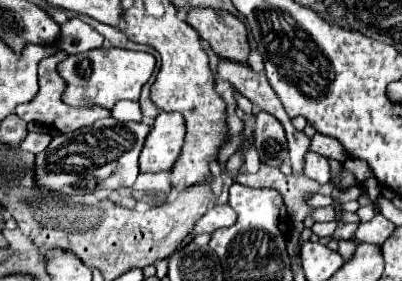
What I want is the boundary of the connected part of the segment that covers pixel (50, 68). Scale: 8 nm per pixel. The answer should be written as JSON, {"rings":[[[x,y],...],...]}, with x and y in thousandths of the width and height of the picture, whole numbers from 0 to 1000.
{"rings":[[[139,181],[134,196],[114,203],[109,217],[100,217],[100,324],[90,331],[90,345],[70,367],[50,367],[40,381],[40,409],[50,423],[60,423],[65,438],[85,431],[85,438],[104,438],[114,452],[129,452],[149,473],[174,473],[174,466],[189,466],[209,445],[229,445],[234,431],[244,423],[259,423],[259,416],[274,416],[274,395],[249,381],[249,374],[224,374],[224,381],[174,381],[154,359],[154,338],[164,324],[164,288],[144,267],[139,238],[149,217],[159,217],[169,203],[169,189],[154,189],[154,181]]]}

